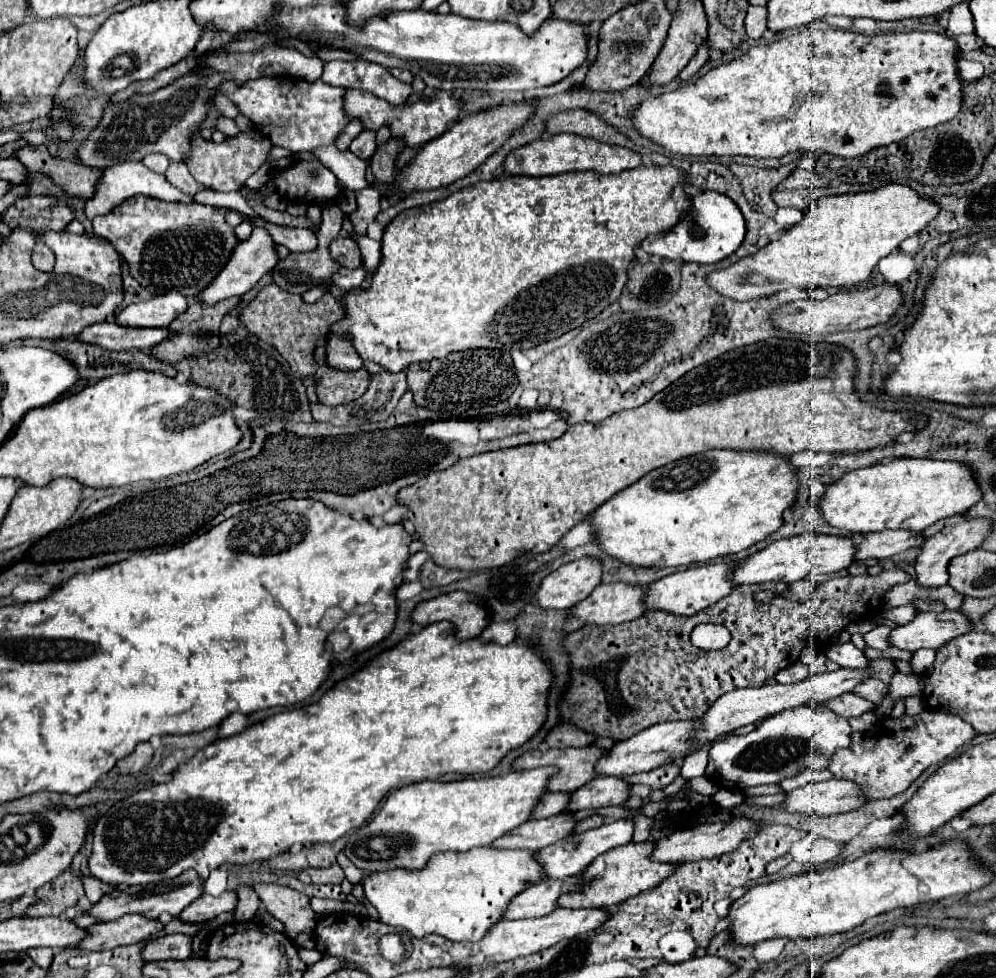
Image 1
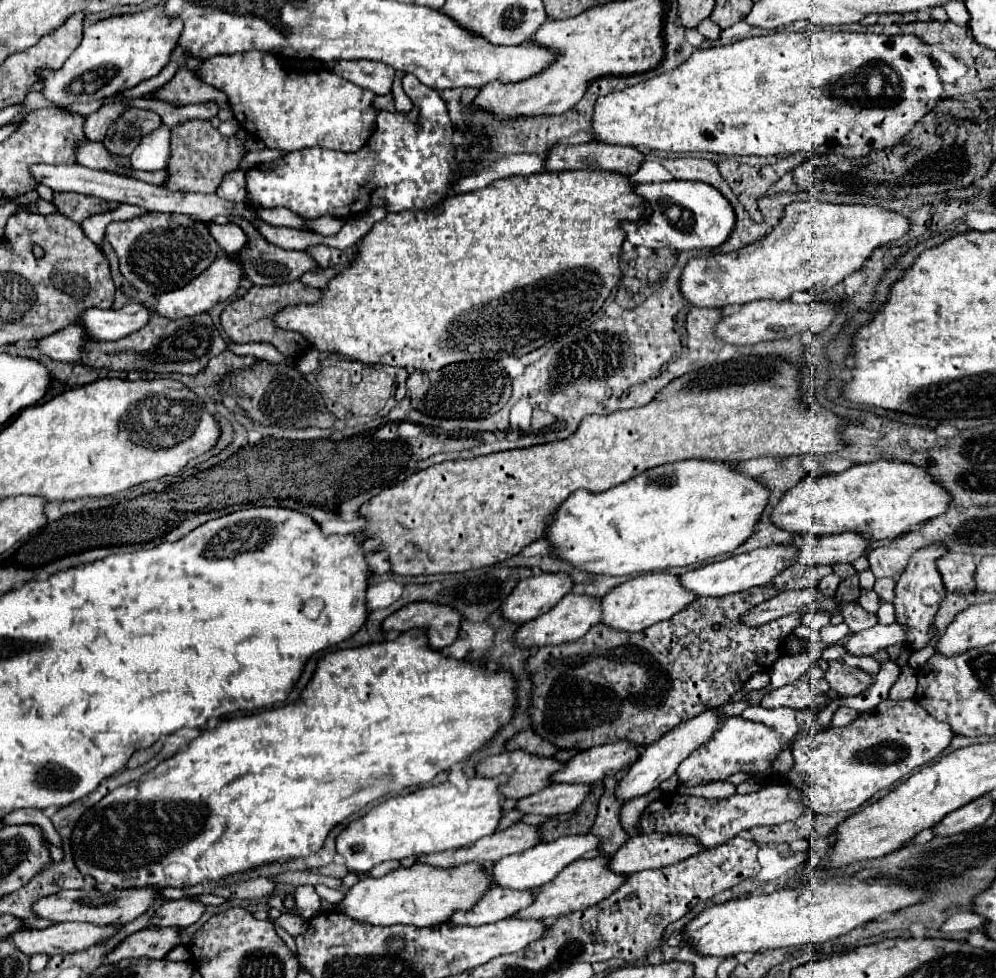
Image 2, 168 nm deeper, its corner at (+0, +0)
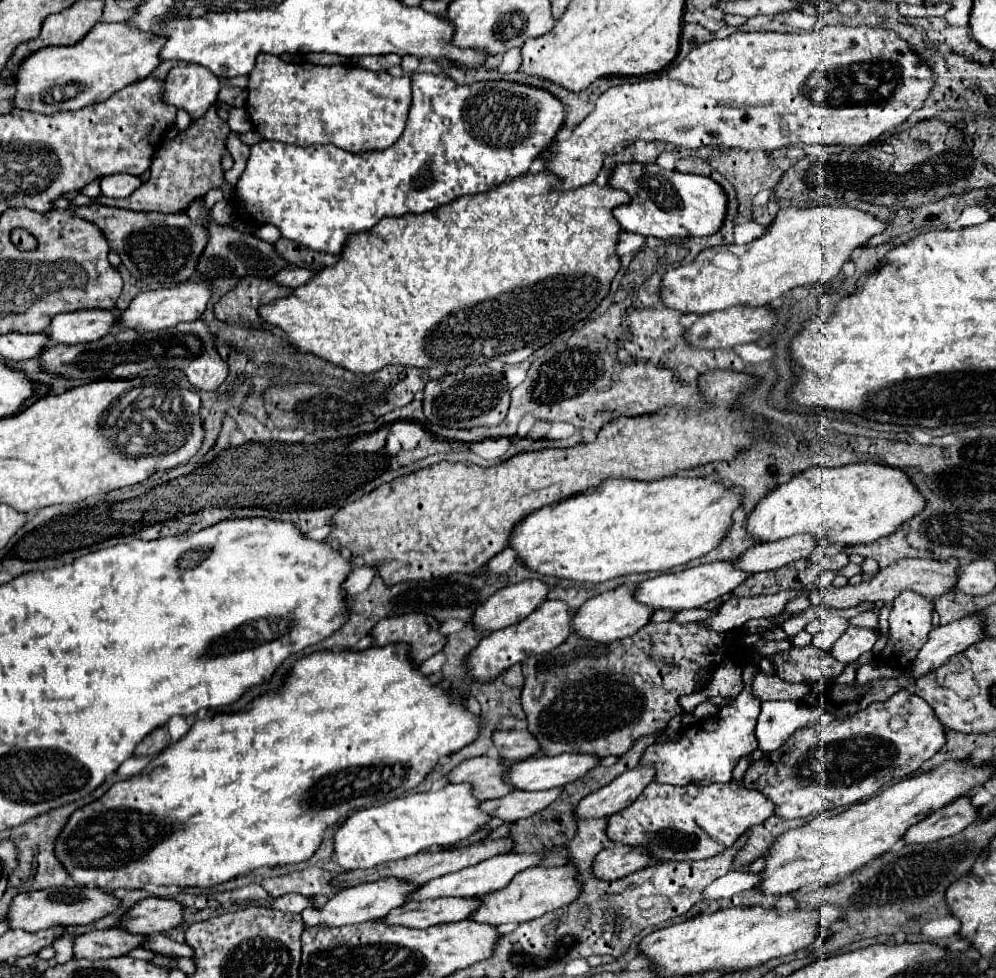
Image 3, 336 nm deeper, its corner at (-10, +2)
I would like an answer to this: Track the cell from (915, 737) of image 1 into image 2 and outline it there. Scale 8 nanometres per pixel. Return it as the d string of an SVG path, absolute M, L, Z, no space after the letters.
M884 700L874 710L860 712L860 716L850 722L848 726L836 728L830 726L820 734L798 738L792 744L792 758L794 766L786 774L786 780L790 786L800 788L800 776L802 776L802 792L804 792L804 806L812 814L830 814L830 812L848 812L860 808L864 802L868 802L880 788L890 788L898 780L906 778L914 768L920 768L928 762L932 762L938 754L946 750L950 740L954 738L954 732L950 726L938 722L918 702L914 700Z

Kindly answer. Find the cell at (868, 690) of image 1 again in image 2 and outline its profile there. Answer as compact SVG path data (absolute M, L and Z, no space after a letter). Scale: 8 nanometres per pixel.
M836 660L828 662L828 670L824 672L824 676L830 682L830 688L836 690L840 696L856 696L856 694L864 692L872 682L870 674L850 668Z

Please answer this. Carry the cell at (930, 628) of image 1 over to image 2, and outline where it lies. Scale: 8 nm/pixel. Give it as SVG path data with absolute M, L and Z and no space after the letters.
M876 624L874 628L854 632L842 646L846 652L854 656L872 656L874 652L884 650L892 644L902 644L902 626L898 624Z

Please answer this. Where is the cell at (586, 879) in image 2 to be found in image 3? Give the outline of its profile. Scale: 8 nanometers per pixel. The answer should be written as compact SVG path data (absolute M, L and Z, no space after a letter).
M564 864L556 868L528 868L520 872L510 886L504 890L484 894L484 904L472 914L472 920L486 922L486 924L522 924L528 920L534 920L538 916L544 916L556 908L564 908L572 904L572 900L580 896L580 878L578 868L574 864Z

